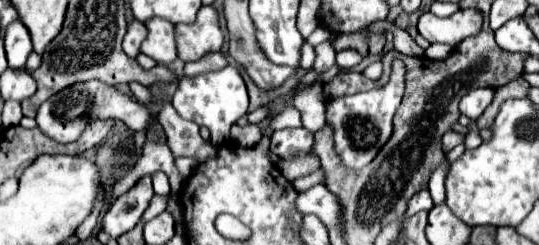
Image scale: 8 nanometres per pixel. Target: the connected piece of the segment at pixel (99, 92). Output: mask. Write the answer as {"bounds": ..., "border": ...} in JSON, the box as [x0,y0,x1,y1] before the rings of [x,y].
{"bounds":[35,80,155,144],"border":[[[99,80],[79,82],[79,84],[73,84],[57,94],[53,94],[49,100],[45,100],[41,104],[35,120],[45,136],[53,138],[55,142],[67,144],[67,142],[75,142],[93,118],[97,118],[97,120],[119,119],[134,131],[144,131],[145,133],[151,130],[151,124],[155,122],[145,106],[133,102],[131,96],[119,92],[115,86],[109,86]]]}

